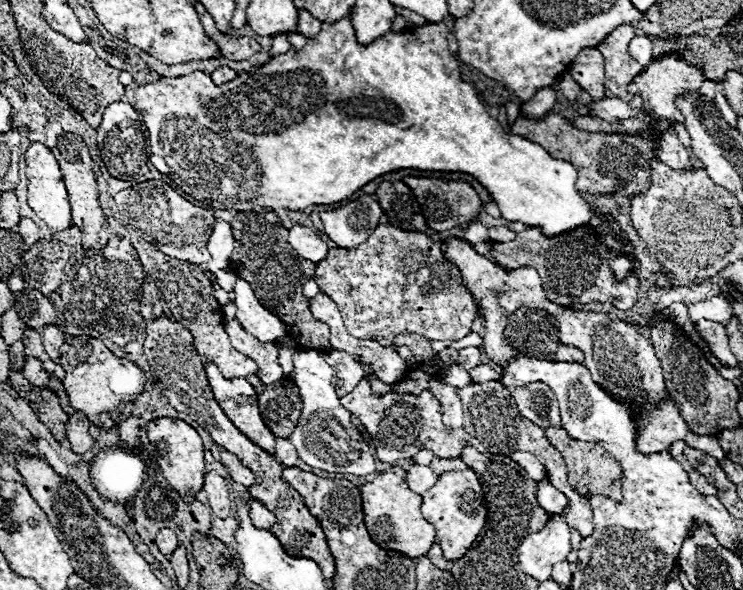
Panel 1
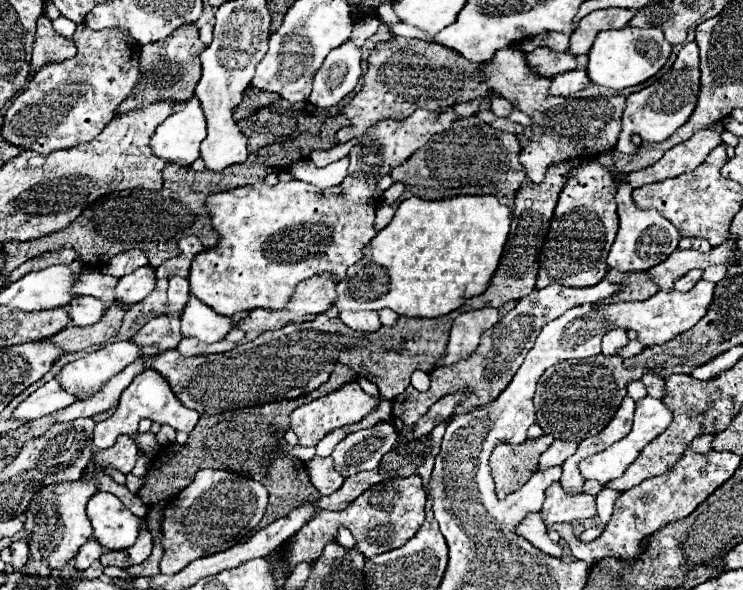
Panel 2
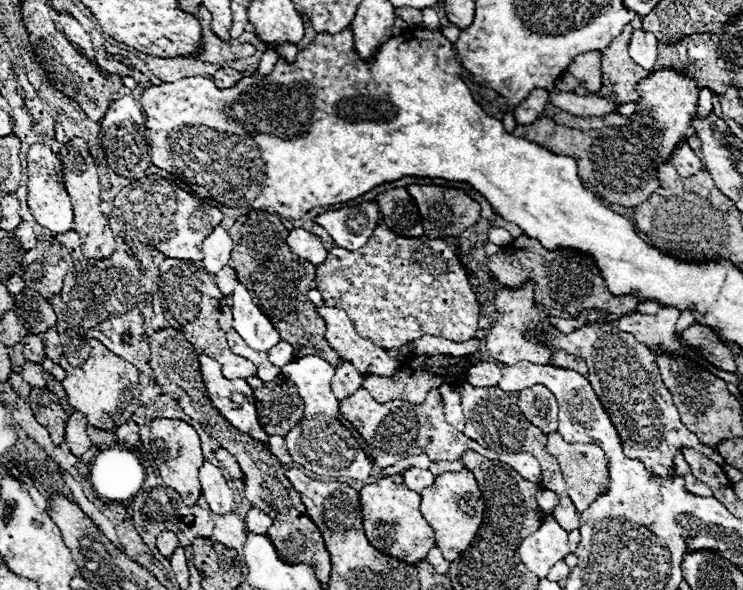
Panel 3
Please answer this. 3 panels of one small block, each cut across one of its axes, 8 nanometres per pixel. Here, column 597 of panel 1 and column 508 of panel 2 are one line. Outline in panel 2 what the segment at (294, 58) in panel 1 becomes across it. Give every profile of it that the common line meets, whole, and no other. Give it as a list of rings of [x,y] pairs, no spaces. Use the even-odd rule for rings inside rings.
[[[494,194],[452,196],[452,198],[444,198],[444,200],[422,200],[418,196],[410,196],[408,200],[400,202],[400,206],[396,208],[394,218],[390,220],[390,224],[384,226],[370,240],[370,244],[364,248],[364,258],[356,266],[348,268],[346,280],[336,284],[338,298],[336,298],[334,306],[338,308],[338,312],[342,312],[342,310],[382,310],[382,308],[390,308],[390,310],[394,310],[396,314],[402,314],[402,316],[442,316],[444,312],[452,312],[454,308],[460,308],[464,304],[464,300],[468,300],[470,296],[478,296],[486,290],[486,286],[490,284],[490,278],[492,278],[492,274],[498,266],[498,260],[502,256],[504,244],[508,240],[508,232],[510,232],[510,210],[508,210],[508,206],[500,204]]]

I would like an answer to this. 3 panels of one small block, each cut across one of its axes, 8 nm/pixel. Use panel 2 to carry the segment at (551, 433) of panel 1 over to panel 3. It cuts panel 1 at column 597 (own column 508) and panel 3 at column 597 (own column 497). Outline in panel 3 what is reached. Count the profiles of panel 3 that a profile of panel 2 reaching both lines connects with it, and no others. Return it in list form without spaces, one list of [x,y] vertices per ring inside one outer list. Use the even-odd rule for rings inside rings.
[[[558,432],[548,434],[546,448],[552,456],[556,456],[556,460],[560,464],[560,470],[562,470],[564,480],[566,480],[568,496],[570,496],[576,512],[584,512],[588,508],[588,502],[592,502],[598,496],[604,482],[608,480],[608,468],[606,468],[604,452],[596,444],[568,444],[562,440],[562,436]]]

